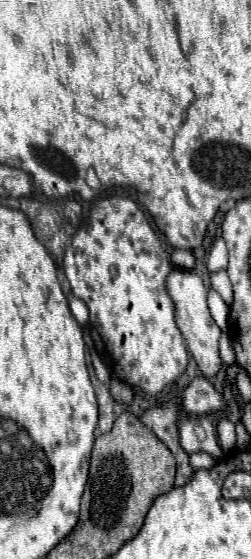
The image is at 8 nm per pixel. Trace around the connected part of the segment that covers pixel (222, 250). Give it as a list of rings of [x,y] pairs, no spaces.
[[[221,236],[213,242],[213,248],[211,248],[209,258],[207,258],[207,268],[209,268],[209,272],[227,268],[227,246],[225,246],[225,240]]]

